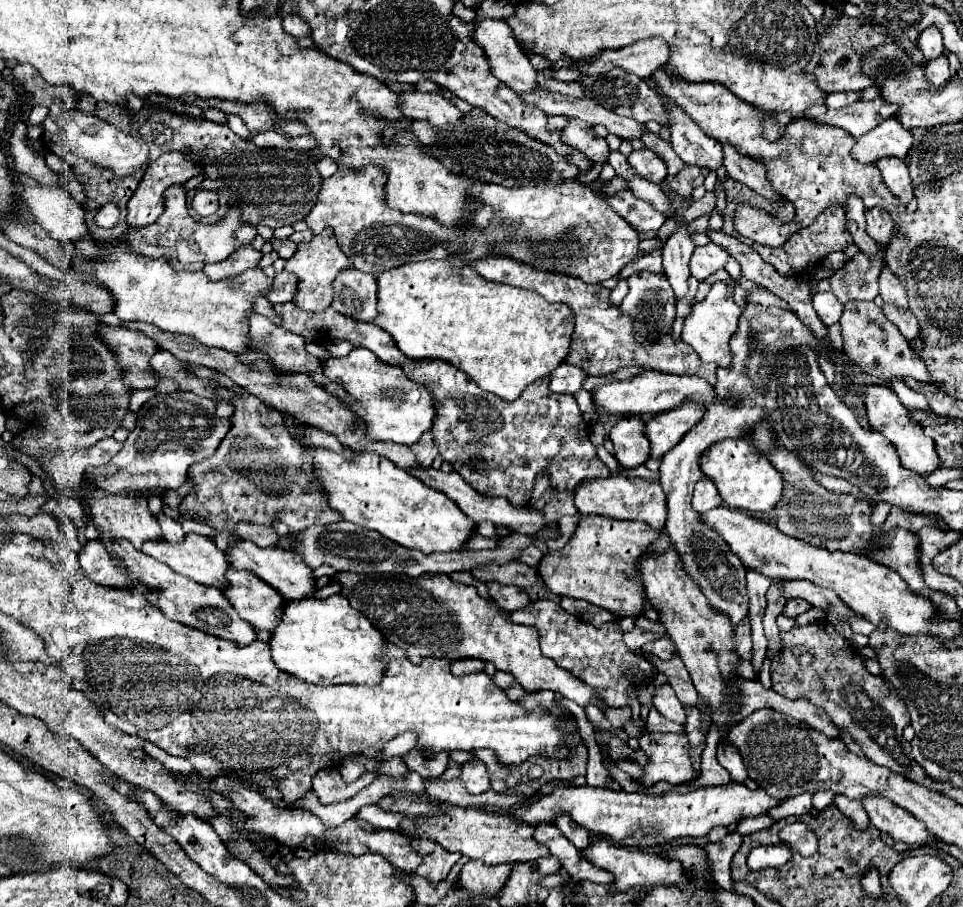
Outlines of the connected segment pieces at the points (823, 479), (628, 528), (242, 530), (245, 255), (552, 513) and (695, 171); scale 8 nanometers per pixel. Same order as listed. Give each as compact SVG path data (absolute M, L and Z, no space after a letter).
M816 472L816 480L818 480L824 488L828 488L828 490L832 490L832 492L850 492L850 494L858 492L856 486L852 486L850 482L842 480L842 478L836 478L836 476L826 476L826 474Z
M580 514L582 520L578 522L576 528L576 546L564 546L562 550L550 552L544 556L538 564L538 574L548 586L550 592L574 600L586 600L594 606L602 606L614 614L622 616L638 616L642 614L642 582L630 582L628 574L636 574L636 564L638 558L648 552L648 546L658 538L658 532L652 530L644 522L630 522L630 520L614 520L614 518L604 518L604 516L594 516L594 514Z
M238 522L234 528L236 536L242 540L250 540L262 548L266 546L280 546L280 536L274 532L272 526L260 526L260 524L248 524Z
M244 246L236 252L232 252L226 260L222 262L216 262L216 264L208 264L202 268L204 274L208 274L208 278L212 280L220 280L220 278L230 278L230 276L236 276L248 268L254 268L258 266L262 258L262 252L254 250L252 246Z
M540 474L540 478L536 478L534 496L528 502L528 508L540 510L546 522L558 522L564 514L570 514L570 516L578 514L574 506L574 492L552 490L546 474Z
M684 166L676 176L668 176L668 184L672 186L672 190L676 190L680 196L688 198L690 196L690 190L700 186L706 178L708 170L700 168L700 166Z

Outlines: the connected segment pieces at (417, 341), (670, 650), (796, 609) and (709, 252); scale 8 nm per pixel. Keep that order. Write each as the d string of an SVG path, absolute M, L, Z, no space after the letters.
M426 260L404 264L378 276L378 316L372 324L386 330L404 356L412 360L440 358L452 362L482 390L504 400L514 400L530 382L548 376L566 358L574 316L566 304L550 304L534 290L488 282L470 268L466 272L452 270L448 260Z
M668 638L654 640L654 642L650 642L650 644L644 644L642 648L644 648L646 652L650 652L650 654L656 654L656 656L664 658L664 660L668 660L668 658L674 656L674 646L672 646L672 640L668 640Z
M790 598L790 600L786 602L786 606L784 606L784 614L786 614L786 616L800 616L800 614L804 614L804 612L808 612L808 610L810 610L808 602L804 602L804 600L800 600L800 598Z
M712 242L706 246L696 246L690 260L690 272L694 278L706 280L710 274L722 270L728 260L730 260L730 254Z

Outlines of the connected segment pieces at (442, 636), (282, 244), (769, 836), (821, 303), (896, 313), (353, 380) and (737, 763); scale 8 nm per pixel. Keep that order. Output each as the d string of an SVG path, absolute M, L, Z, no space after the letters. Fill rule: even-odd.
M338 572L330 578L330 582L338 582L342 586L340 596L348 598L350 606L360 610L386 636L388 642L404 648L408 658L416 664L420 664L426 656L450 660L480 658L492 662L498 670L512 672L520 686L528 692L560 692L564 698L570 698L580 706L592 702L596 704L600 698L590 686L580 682L568 670L542 656L538 634L532 626L518 626L510 622L508 616L500 614L494 606L488 606L488 602L476 594L476 588L454 582L446 574L420 576L420 586L424 586L424 590L414 580L416 578L356 572ZM452 620L456 622L452 624Z
M272 238L270 240L273 250L283 259L288 259L294 252L296 252L296 244L292 240L276 240Z
M776 822L772 828L760 830L760 832L752 834L752 840L754 840L754 842L760 842L760 844L780 844L778 830L782 828L782 824L784 824L784 822Z
M822 292L822 294L814 294L812 296L812 304L814 304L814 310L818 312L818 318L826 324L826 326L832 326L838 322L838 318L842 316L842 304L836 300L834 294L828 294L828 292Z
M884 304L882 310L884 310L884 314L902 330L902 334L904 334L906 338L916 338L916 336L920 334L920 326L918 326L916 318L910 314L910 310L904 310L904 312L902 312L900 308L888 306L888 304Z
M352 348L352 352L344 358L328 358L322 362L322 368L330 380L340 380L344 384L352 400L348 402L348 408L354 410L360 420L364 420L370 440L390 440L412 446L424 432L432 428L436 416L432 392L424 384L408 380L400 366L384 364L370 350ZM392 392L398 392L400 396L388 396Z
M720 746L718 748L718 762L730 772L732 780L744 784L750 778L748 770L744 766L744 760L742 760L740 752L734 746Z

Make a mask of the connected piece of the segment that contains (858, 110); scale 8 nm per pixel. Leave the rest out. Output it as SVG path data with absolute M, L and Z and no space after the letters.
M876 98L872 102L854 102L840 110L830 110L826 106L812 106L808 114L812 114L812 118L816 118L818 124L838 126L848 134L852 134L854 138L858 138L868 130L876 128L884 118L896 116L896 110L898 106Z

